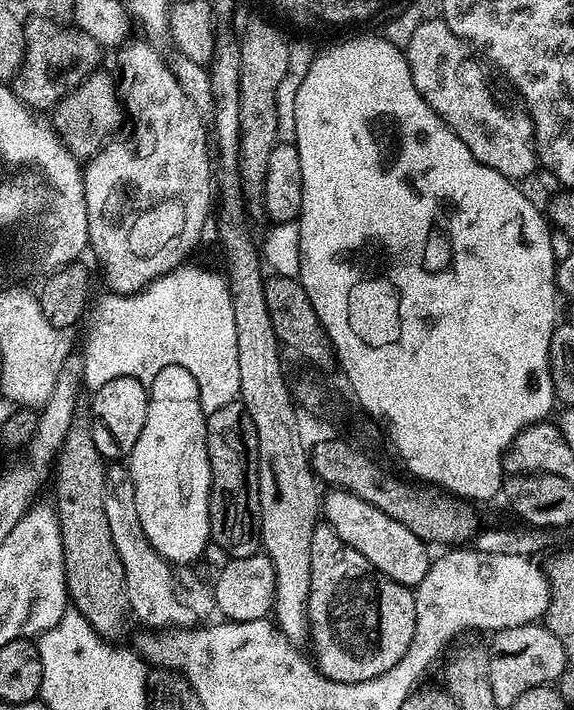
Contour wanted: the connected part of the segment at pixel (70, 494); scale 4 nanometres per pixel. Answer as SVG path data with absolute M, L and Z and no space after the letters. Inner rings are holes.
M73 426L56 455L56 517L60 519L60 537L64 551L64 581L71 607L82 613L86 622L105 640L112 642L124 632L124 614L129 611L126 574L122 559L111 541L106 522L103 494L106 460L96 449L87 427Z

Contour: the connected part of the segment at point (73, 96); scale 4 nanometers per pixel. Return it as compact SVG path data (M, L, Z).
M96 70L61 96L51 109L50 123L74 157L89 158L95 155L115 133L112 131L119 126L120 116L122 120L122 100L118 95L117 81L116 84L112 81L110 73Z

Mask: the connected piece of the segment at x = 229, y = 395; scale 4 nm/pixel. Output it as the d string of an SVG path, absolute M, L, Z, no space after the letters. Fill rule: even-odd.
M184 264L164 273L135 294L116 293L118 306L104 306L110 302L110 294L101 295L88 314L91 326L86 350L82 352L83 387L87 388L90 382L94 382L94 366L108 366L112 377L132 377L146 384L157 376L159 370L168 365L178 365L194 376L199 388L199 402L206 414L233 403L240 393L237 335L232 296L225 277L218 274Z

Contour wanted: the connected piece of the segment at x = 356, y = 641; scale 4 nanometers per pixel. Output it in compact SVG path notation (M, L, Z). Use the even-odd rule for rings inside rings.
M326 522L317 523L314 534L310 538L310 592L308 594L308 623L310 625L310 645L316 651L314 664L321 673L330 679L340 676L340 640L348 640L348 664L356 668L356 672L348 672L348 676L368 676L374 678L372 672L382 674L380 668L390 670L402 659L400 652L407 652L415 628L415 591L407 584L399 584L382 574L369 560L362 558L358 550L354 550Z

